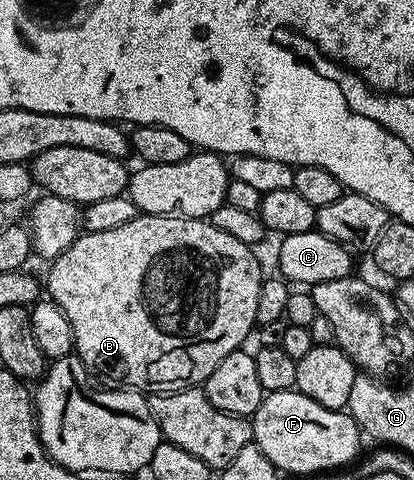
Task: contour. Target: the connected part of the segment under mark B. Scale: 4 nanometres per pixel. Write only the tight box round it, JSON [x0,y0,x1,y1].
[47,214,263,394]

